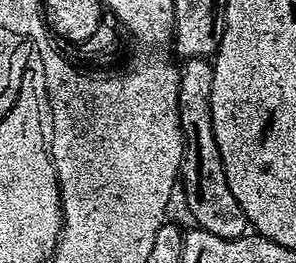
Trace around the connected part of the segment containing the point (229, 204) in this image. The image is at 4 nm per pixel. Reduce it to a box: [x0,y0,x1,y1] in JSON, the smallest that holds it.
[178,58,248,238]

